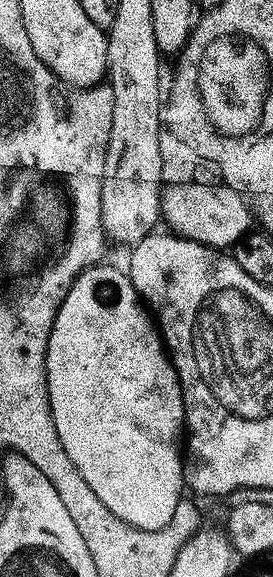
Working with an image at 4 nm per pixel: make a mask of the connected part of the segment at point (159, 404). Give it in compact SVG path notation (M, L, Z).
M109 265L91 266L77 275L69 294L61 304L63 312L53 322L45 361L45 371L49 381L49 403L55 420L55 428L59 432L59 440L67 456L71 456L79 476L83 476L83 480L91 484L91 492L95 492L95 496L99 496L99 500L103 500L103 504L107 504L107 508L111 508L111 512L115 512L115 516L119 516L119 520L123 520L127 525L139 528L143 532L159 532L167 528L167 524L171 524L176 509L183 501L181 493L186 493L187 490L186 463L183 461L183 435L186 433L184 392L178 378L178 369L161 337L158 323L143 305L143 299L138 294L135 284L129 279L124 269L116 270L115 267Z

